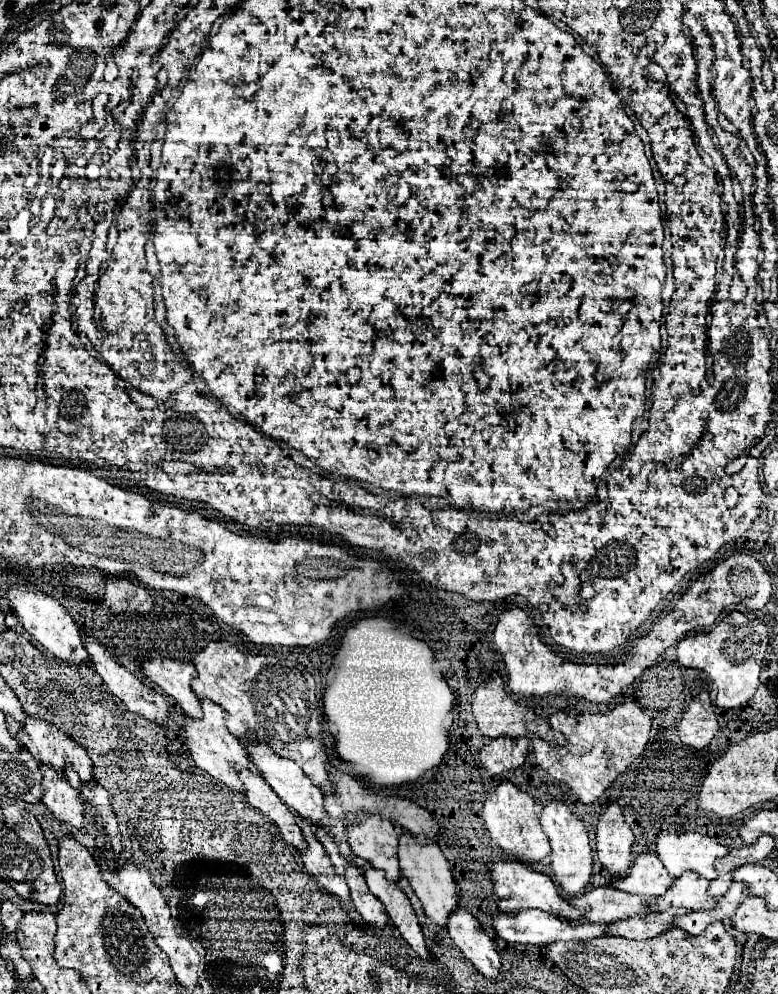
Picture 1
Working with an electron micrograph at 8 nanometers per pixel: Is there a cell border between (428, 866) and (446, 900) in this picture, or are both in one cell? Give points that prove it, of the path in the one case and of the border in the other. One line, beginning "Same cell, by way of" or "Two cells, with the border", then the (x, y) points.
Same cell, by way of (430, 883)

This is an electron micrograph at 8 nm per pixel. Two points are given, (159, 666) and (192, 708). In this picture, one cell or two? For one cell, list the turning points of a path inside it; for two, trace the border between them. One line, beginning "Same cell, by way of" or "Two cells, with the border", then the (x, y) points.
Same cell, by way of (177, 684)

